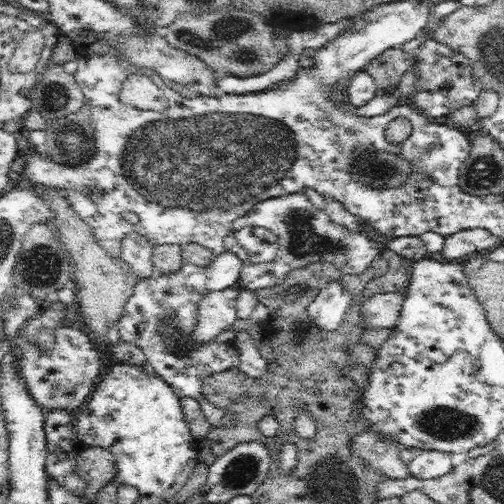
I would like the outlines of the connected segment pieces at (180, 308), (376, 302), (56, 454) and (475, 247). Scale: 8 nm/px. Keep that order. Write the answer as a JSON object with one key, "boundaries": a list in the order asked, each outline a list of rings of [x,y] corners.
{"boundaries":[[[[225,250],[205,268],[184,262],[175,274],[156,274],[139,280],[122,318],[116,324],[120,330],[120,339],[136,344],[144,352],[146,366],[153,368],[155,374],[162,377],[180,398],[191,396],[199,402],[204,417],[213,428],[234,426],[235,420],[226,416],[225,410],[214,407],[205,399],[201,391],[202,384],[214,372],[238,367],[240,354],[233,336],[216,338],[212,343],[200,345],[194,339],[194,330],[198,323],[200,300],[209,292],[236,285],[242,266],[244,264],[236,254]]],[[[404,291],[376,294],[368,299],[362,299],[361,319],[367,328],[394,329],[398,324],[402,306],[405,300]]],[[[59,409],[48,411],[44,416],[46,471],[76,496],[84,496],[86,481],[78,478],[74,463],[84,448],[76,432],[76,413]]],[[[480,227],[459,230],[445,237],[440,258],[448,261],[463,260],[476,252],[494,250],[501,239]]]]}

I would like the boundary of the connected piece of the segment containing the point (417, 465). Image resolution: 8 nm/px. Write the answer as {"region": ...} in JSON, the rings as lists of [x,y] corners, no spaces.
{"region":[[[402,448],[400,459],[408,466],[411,476],[417,479],[438,478],[453,469],[451,453],[434,449]]]}

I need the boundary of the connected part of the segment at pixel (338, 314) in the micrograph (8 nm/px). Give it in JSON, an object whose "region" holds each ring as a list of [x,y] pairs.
{"region":[[[333,281],[310,304],[310,317],[325,333],[336,331],[353,300],[354,296],[344,284]]]}

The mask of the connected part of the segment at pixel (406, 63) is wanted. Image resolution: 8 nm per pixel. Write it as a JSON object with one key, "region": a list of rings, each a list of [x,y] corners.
{"region":[[[392,47],[364,65],[363,70],[373,76],[379,93],[388,92],[399,85],[406,70],[412,66],[414,57],[402,48]]]}

